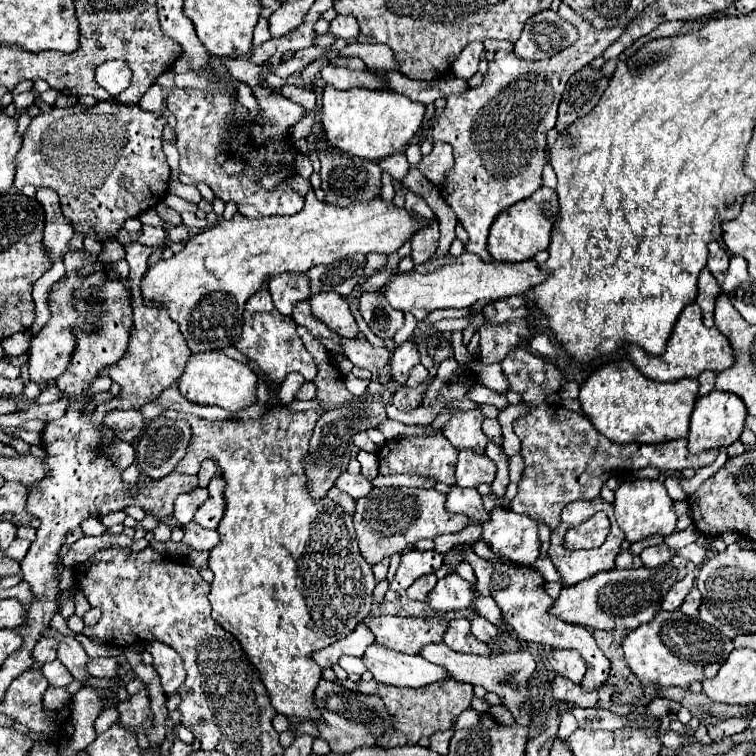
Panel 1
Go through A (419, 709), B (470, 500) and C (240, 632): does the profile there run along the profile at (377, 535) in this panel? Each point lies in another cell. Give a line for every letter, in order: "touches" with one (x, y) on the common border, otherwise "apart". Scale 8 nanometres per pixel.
A: apart
B: touches (454, 512)
C: touches (358, 544)

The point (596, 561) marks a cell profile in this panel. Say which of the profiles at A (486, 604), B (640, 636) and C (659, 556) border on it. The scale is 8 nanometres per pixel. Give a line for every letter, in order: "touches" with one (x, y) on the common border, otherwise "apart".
A: apart
B: apart
C: apart

